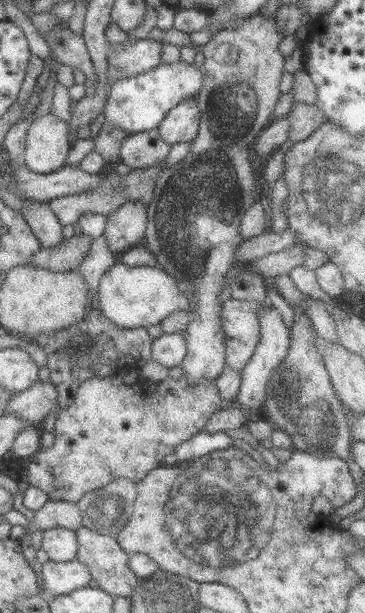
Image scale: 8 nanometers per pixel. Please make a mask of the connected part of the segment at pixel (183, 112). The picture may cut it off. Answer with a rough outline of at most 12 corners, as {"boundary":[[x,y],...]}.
{"boundary":[[187,97],[166,113],[157,130],[170,145],[196,137],[201,111]]}

